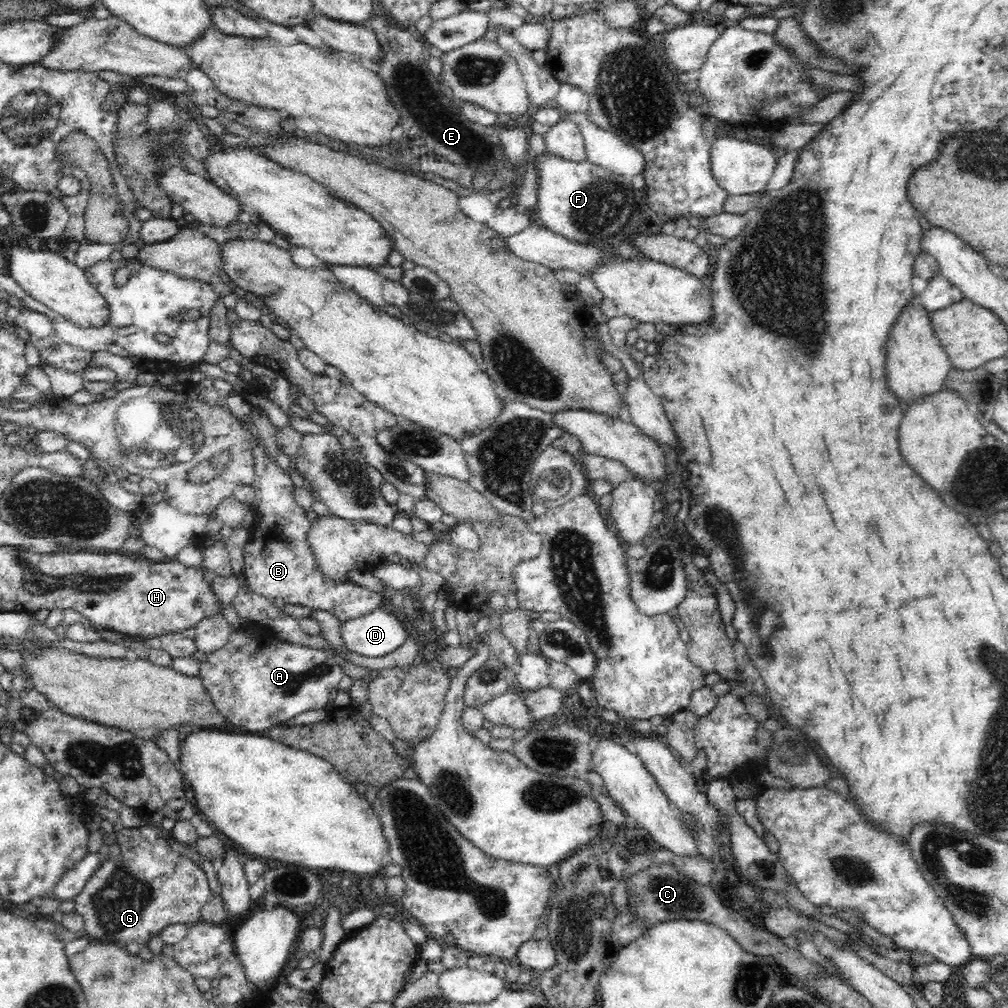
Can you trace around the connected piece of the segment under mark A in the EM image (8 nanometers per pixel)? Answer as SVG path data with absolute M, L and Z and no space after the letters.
M213 573L208 581L215 591L216 598L219 598L220 607L224 608L223 615L228 620L232 634L228 636L228 642L220 650L206 654L206 661L199 662L198 676L200 676L220 714L227 718L227 722L230 722L232 726L247 730L248 733L265 734L266 728L286 724L286 720L291 722L294 716L298 716L302 712L330 708L333 701L330 700L328 694L332 690L338 690L338 683L344 676L342 666L334 661L334 657L322 649L286 642L276 637L272 630L263 625L238 618L232 605L233 597L237 595L240 588L237 575L218 576Z

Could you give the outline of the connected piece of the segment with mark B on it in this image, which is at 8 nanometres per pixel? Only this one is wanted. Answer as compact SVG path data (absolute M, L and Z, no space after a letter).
M252 442L252 455L255 458L255 478L252 482L252 488L255 490L255 500L262 514L262 522L258 526L251 526L249 529L249 542L245 546L245 565L242 574L245 575L247 586L250 587L258 595L274 601L275 598L284 600L286 605L308 606L314 612L326 612L334 614L341 624L352 619L360 618L364 614L372 613L374 608L382 606L382 596L380 592L370 591L368 588L350 581L347 576L341 582L332 580L322 574L317 566L315 554L307 541L307 534L311 530L311 522L308 520L294 497L295 486L290 479L289 474L285 474L281 468L276 466L276 462L270 460L266 450L262 448L262 444L258 446L256 442Z

